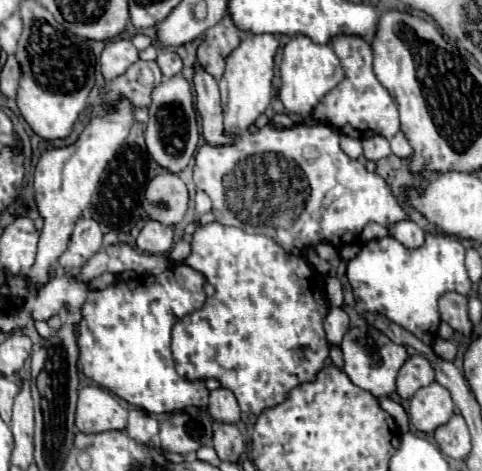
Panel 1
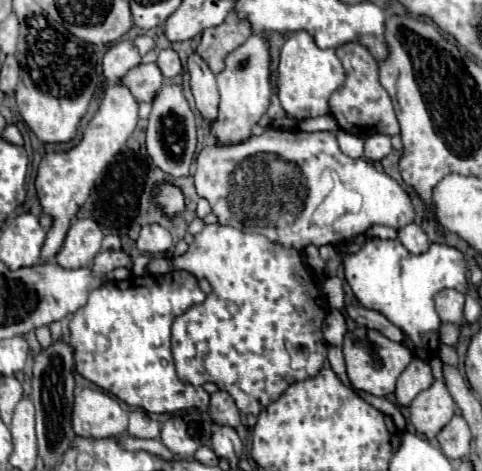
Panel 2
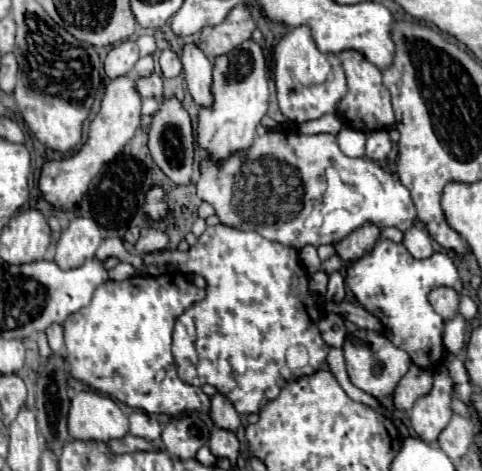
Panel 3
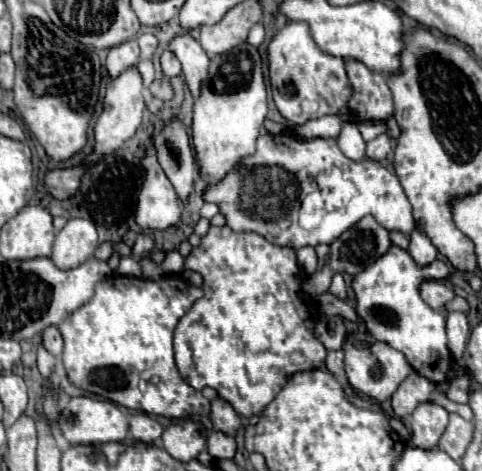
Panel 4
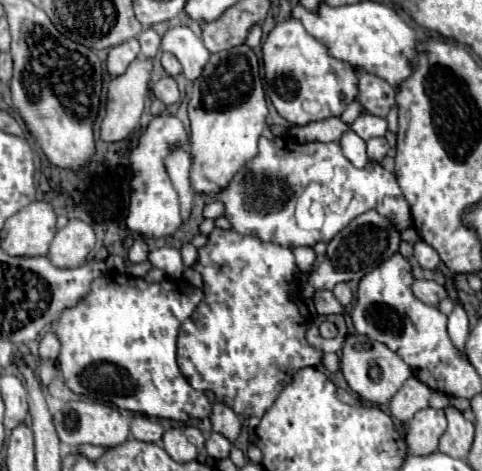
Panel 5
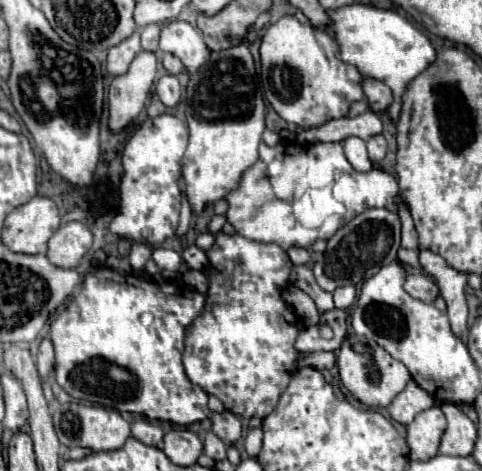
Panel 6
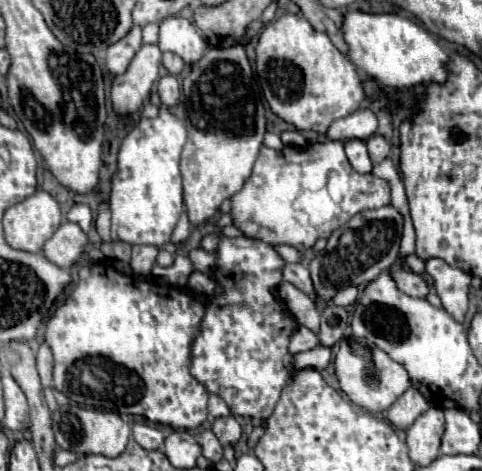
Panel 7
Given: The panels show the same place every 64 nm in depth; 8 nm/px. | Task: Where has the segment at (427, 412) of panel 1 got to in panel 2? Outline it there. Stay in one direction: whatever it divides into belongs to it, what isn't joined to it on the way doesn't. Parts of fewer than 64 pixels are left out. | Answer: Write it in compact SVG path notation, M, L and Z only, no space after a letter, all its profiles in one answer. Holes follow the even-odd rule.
M436 356L432 362L432 374L434 382L428 390L420 392L412 404L410 404L410 422L416 428L418 434L426 436L430 442L434 442L440 428L448 424L448 420L454 416L456 402L452 400L452 394L448 392L444 384L444 364Z

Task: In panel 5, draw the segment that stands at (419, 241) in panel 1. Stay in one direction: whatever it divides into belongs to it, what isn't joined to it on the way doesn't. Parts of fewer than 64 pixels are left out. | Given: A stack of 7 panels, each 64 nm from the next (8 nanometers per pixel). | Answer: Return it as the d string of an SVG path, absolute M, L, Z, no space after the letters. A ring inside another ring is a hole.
M422 240L414 244L414 258L418 260L418 264L426 270L436 270L440 266L440 258L436 254L436 250L428 244L424 244Z

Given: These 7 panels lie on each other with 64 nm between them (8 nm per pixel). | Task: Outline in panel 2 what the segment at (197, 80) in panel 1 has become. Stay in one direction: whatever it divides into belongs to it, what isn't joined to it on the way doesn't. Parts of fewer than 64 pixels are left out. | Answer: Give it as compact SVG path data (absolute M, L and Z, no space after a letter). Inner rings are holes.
M192 52L188 56L188 66L190 74L190 90L196 100L196 108L204 116L204 120L214 120L218 114L218 88L216 88L216 78L214 72L204 64L204 58Z

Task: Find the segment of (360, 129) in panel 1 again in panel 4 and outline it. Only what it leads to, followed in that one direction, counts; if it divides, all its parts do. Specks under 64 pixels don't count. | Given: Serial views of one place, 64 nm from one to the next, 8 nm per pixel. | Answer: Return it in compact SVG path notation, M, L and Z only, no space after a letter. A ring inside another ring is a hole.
M346 60L346 72L352 84L352 98L348 106L354 110L356 120L386 120L392 116L394 100L386 76L368 70L358 60Z

